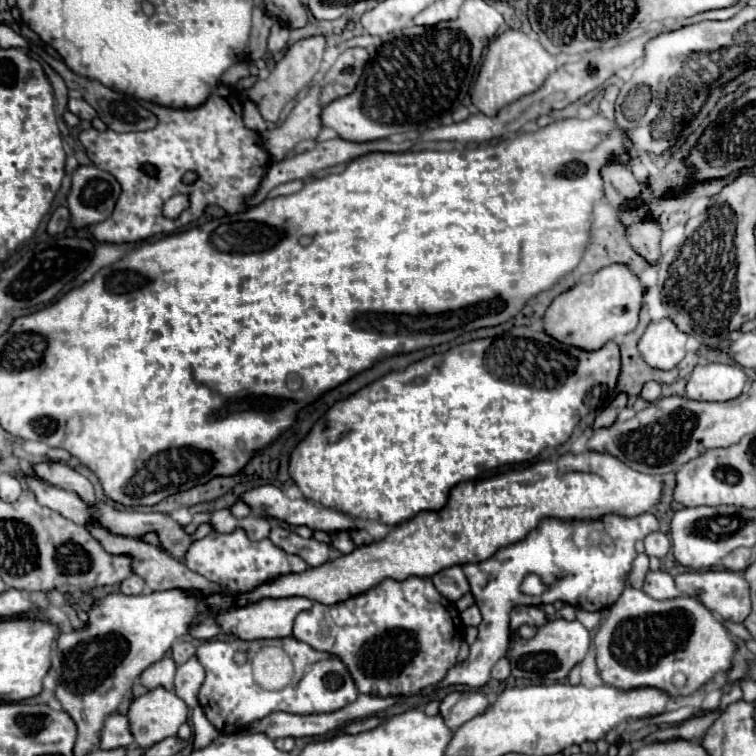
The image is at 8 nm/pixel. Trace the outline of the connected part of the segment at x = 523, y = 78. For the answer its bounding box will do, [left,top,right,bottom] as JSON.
[471,30,555,116]

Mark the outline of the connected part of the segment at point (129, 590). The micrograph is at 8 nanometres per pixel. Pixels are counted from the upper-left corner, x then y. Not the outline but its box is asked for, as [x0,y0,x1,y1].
[121,574,145,594]

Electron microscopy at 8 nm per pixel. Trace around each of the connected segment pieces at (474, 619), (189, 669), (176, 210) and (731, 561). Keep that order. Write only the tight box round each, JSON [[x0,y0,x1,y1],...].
[[461,604,481,626],[175,658,205,706],[163,194,183,218],[721,548,751,572]]

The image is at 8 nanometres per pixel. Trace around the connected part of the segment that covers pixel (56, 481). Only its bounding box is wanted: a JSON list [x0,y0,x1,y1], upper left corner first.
[33,462,97,506]

